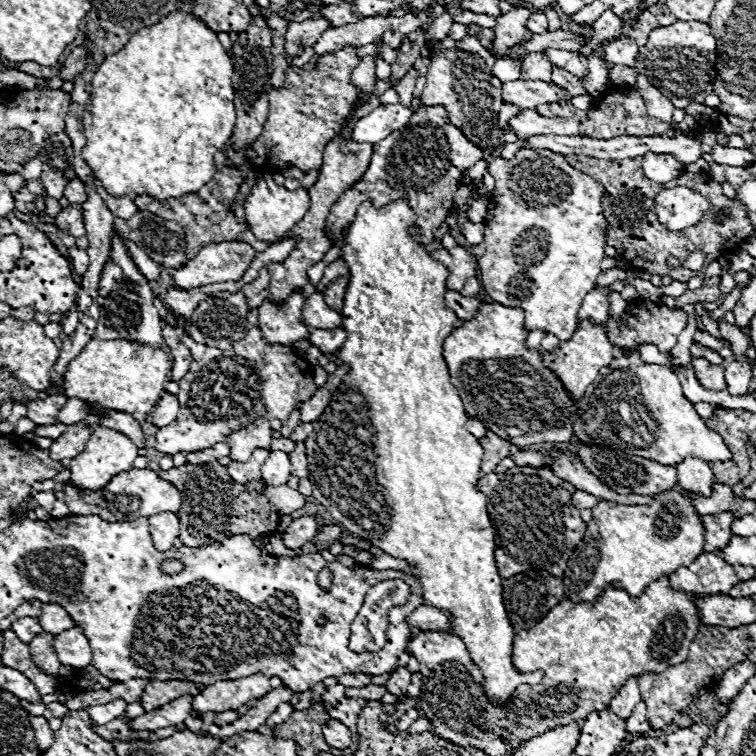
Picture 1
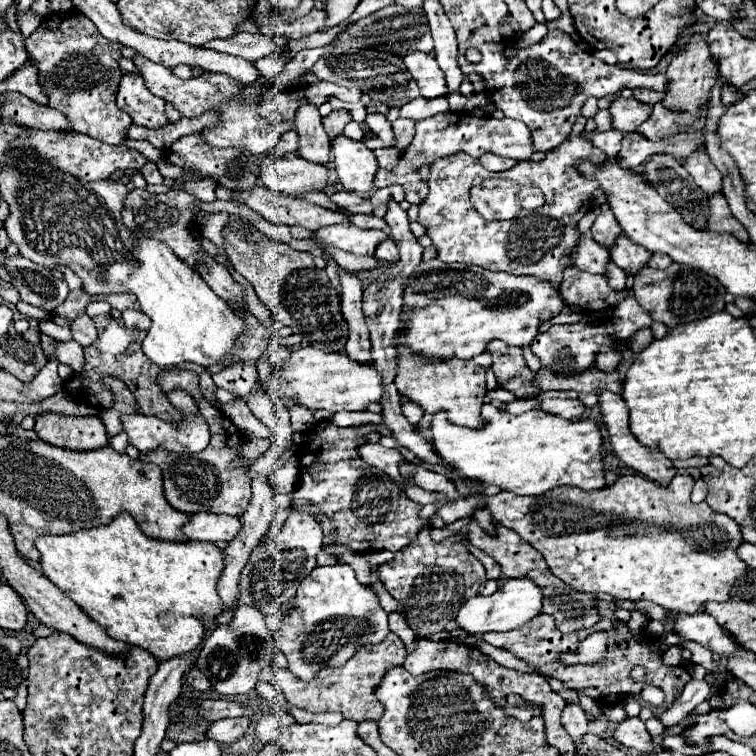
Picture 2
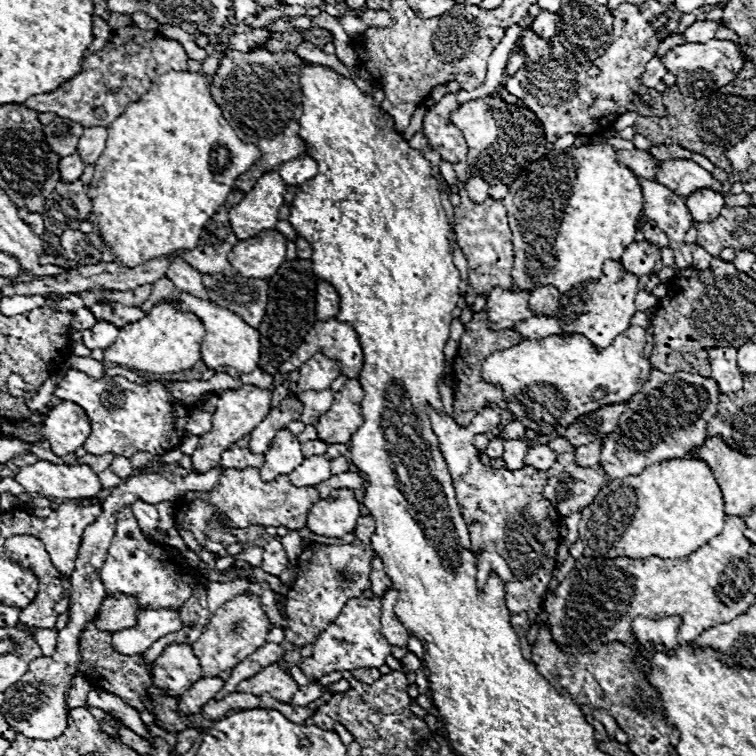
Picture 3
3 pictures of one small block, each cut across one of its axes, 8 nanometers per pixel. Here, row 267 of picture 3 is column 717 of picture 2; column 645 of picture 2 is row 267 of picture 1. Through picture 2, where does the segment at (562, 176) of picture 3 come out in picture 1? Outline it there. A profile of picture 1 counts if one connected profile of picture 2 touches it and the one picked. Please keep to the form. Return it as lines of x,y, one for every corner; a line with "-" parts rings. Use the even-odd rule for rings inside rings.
520,150
512,160
492,158
488,172
496,180
496,188
484,218
484,240
478,246
472,246
482,288
492,300
518,308
524,300
508,292
510,282
514,278
520,278
522,286
526,282
536,282
536,306
520,306
525,312
524,328
528,332
544,330
556,334
560,342
566,342
576,332
578,308
584,296
588,290
596,288
600,260
604,258
606,220
600,204
604,188
588,174
572,168
564,156
552,154
550,150

